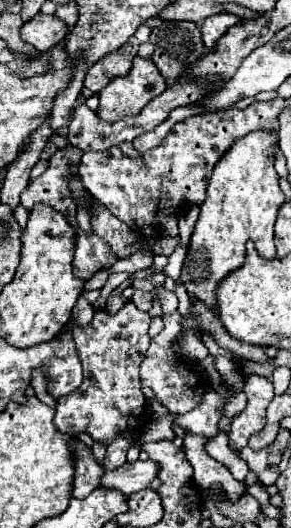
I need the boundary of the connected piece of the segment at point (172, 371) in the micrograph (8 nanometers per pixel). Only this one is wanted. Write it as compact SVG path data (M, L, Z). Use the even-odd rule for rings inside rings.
M173 312L163 316L165 328L159 336L155 336L151 340L151 346L147 350L145 362L141 364L141 382L143 386L153 388L157 400L169 410L169 412L189 412L193 410L201 398L203 398L203 388L195 386L193 388L193 370L187 366L185 360L181 360L175 352L173 352L173 342L181 330L181 314Z

